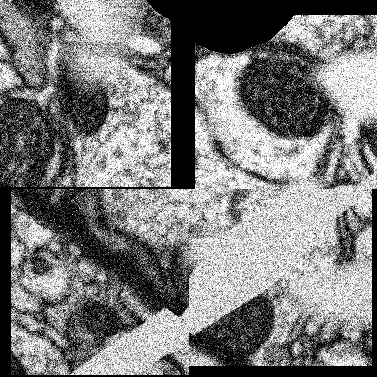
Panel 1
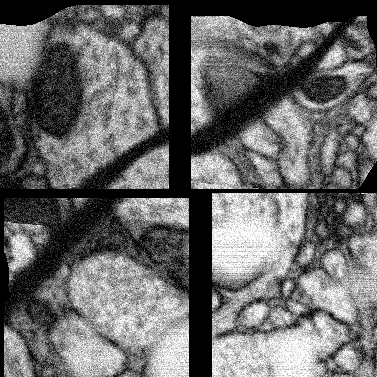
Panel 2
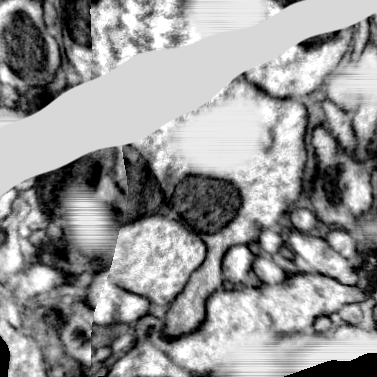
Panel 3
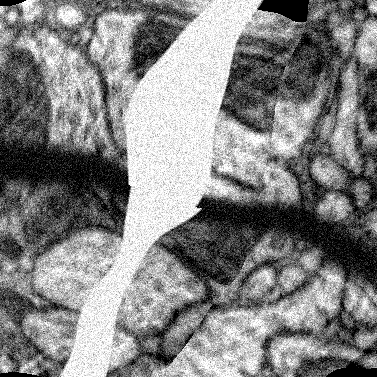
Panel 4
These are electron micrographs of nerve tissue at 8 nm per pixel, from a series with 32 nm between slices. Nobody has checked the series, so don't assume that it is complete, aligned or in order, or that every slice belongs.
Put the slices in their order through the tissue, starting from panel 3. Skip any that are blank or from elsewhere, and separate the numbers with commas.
3, 2, 4, 1

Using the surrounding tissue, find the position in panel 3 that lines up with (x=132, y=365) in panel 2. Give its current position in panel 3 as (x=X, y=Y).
(x=157, y=312)

